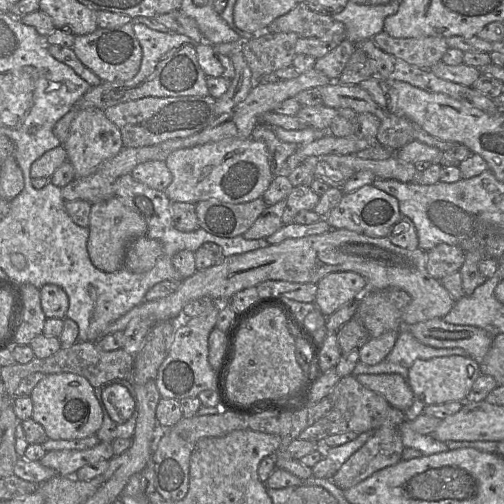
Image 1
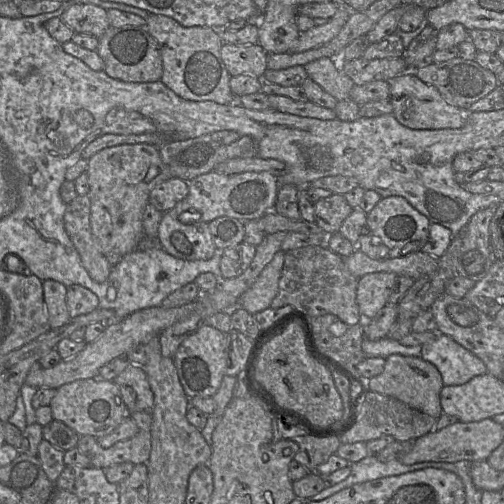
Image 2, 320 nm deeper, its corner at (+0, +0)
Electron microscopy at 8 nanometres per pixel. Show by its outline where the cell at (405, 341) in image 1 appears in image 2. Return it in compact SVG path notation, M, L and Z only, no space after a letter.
M437 334L431 342L423 344L421 358L437 367L444 386L462 385L475 376L487 373L487 368L480 358L445 334Z

